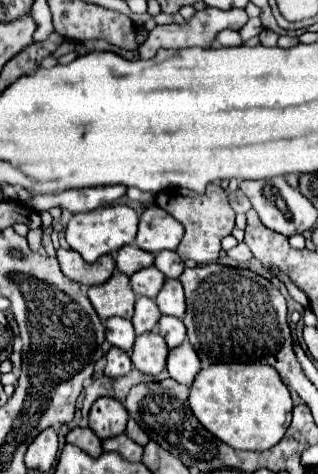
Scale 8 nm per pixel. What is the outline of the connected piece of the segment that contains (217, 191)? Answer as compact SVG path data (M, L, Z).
M209 184L203 196L195 196L195 192L187 192L185 188L165 190L157 194L155 202L185 226L185 236L177 248L181 260L195 260L197 264L211 264L219 260L221 240L235 228L235 212L227 202L227 192L219 184Z

